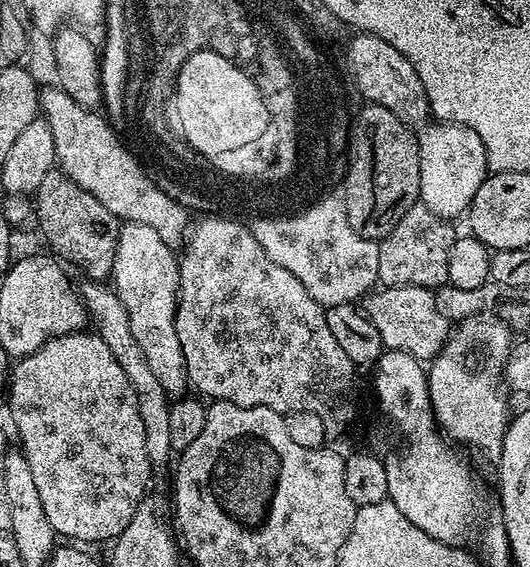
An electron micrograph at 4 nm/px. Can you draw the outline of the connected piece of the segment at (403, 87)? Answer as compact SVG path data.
M355 34L346 48L346 59L350 65L353 86L358 86L356 91L359 96L372 97L376 103L396 113L400 121L414 129L418 129L425 119L431 118L430 102L416 69L405 57L394 55L392 45L384 41L381 35Z

